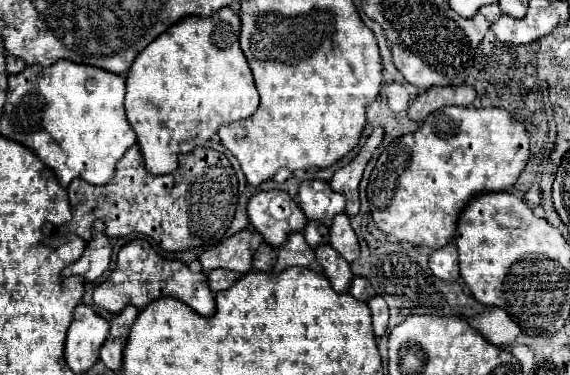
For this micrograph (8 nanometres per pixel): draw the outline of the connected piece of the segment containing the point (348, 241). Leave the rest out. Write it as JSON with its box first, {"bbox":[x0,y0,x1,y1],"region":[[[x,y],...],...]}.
{"bbox":[330,212,360,262],"region":[[[342,212],[338,214],[338,218],[334,218],[332,226],[330,226],[330,246],[334,246],[334,250],[346,260],[346,262],[354,262],[360,254],[360,246],[356,240],[356,234],[350,226],[348,216]]]}

